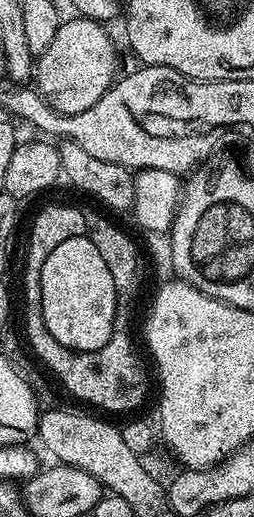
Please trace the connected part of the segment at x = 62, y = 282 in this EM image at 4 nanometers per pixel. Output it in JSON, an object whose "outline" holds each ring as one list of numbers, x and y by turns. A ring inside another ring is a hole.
{"outline":[[92,236,66,239,47,256,42,271,42,315,47,331,64,347,77,352,98,352,113,334,117,314,115,279,99,255]]}

